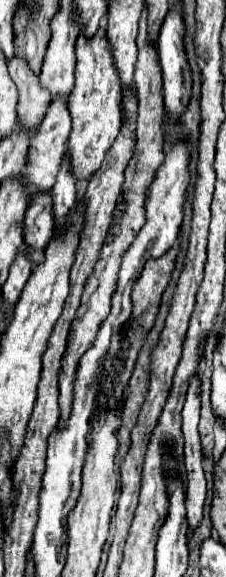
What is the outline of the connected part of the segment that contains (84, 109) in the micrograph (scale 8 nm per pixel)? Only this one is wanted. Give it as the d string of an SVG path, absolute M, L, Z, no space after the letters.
M100 28L94 38L78 38L76 42L76 86L68 98L72 132L68 138L70 170L76 180L88 180L104 162L106 152L120 132L120 80L114 68L106 30Z

